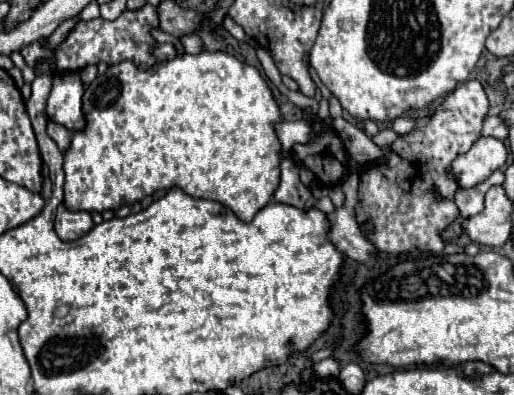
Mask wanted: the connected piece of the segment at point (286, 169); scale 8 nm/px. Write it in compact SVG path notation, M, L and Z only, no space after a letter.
M291 158L281 160L281 182L273 198L279 204L289 204L295 208L303 208L305 202L311 198L309 188L303 186L299 180L299 166Z

